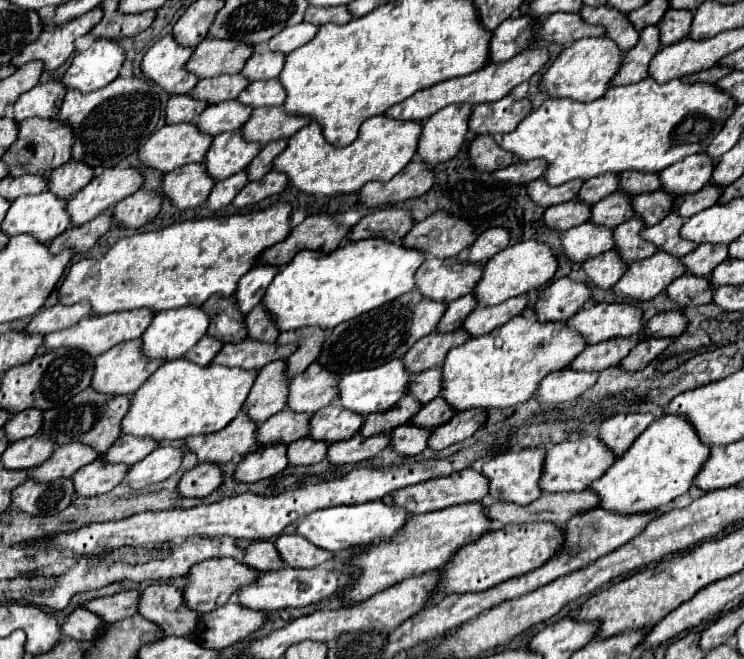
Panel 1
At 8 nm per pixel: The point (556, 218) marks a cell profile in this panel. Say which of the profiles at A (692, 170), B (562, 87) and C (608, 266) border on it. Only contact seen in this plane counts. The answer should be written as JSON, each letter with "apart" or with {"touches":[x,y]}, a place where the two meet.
{"A":"apart","B":"apart","C":"apart"}

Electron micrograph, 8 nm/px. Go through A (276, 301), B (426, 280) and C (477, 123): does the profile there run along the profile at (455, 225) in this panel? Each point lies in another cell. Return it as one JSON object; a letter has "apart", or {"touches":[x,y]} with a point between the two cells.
{"A":{"touches":[414,248]},"B":{"touches":[444,257]},"C":"apart"}

